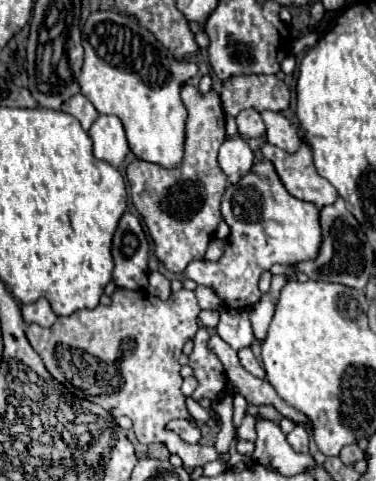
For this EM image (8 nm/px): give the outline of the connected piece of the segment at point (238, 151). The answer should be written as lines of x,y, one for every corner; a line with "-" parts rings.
237,134
235,138
225,138
219,150
219,168
231,184
237,184
253,166
253,152
247,142

